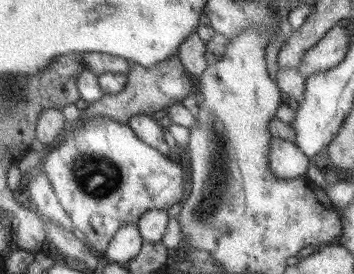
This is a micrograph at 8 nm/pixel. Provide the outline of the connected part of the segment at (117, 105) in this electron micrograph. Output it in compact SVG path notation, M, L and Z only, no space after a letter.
M176 53L176 56L150 68L136 64L128 71L124 90L120 93L104 94L98 101L90 102L90 105L80 113L79 119L85 121L89 117L106 117L112 121L127 124L133 115L152 116L157 111L165 109L166 106L181 103L186 96L192 93L192 81L182 66L182 60L178 57L179 53Z

